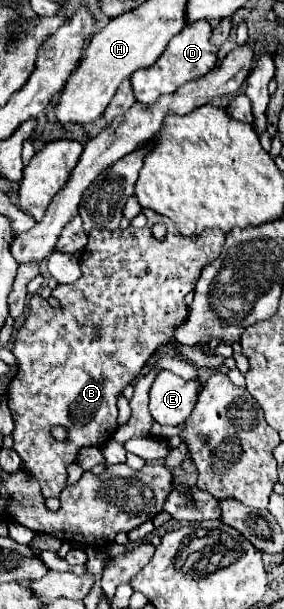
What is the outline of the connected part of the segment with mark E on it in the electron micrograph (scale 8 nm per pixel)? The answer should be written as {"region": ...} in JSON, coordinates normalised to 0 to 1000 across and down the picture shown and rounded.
{"region":[[[567,608],[532,634],[532,683],[546,693],[581,700],[644,696],[680,677],[701,650],[708,624],[644,624],[637,617]]]}

